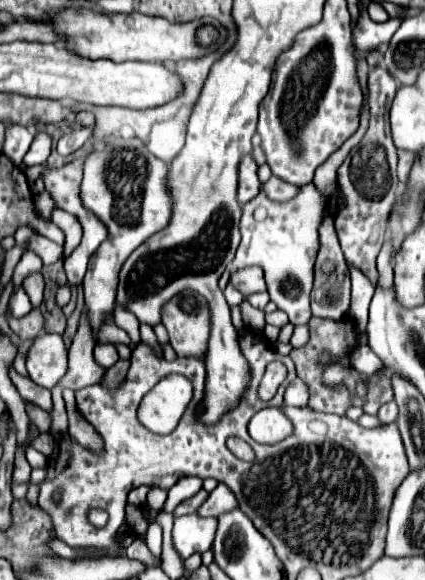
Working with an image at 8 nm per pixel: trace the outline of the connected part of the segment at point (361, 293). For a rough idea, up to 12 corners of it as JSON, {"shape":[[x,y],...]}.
{"shape":[[349,264],[351,310],[357,328],[365,328],[375,288]]}

